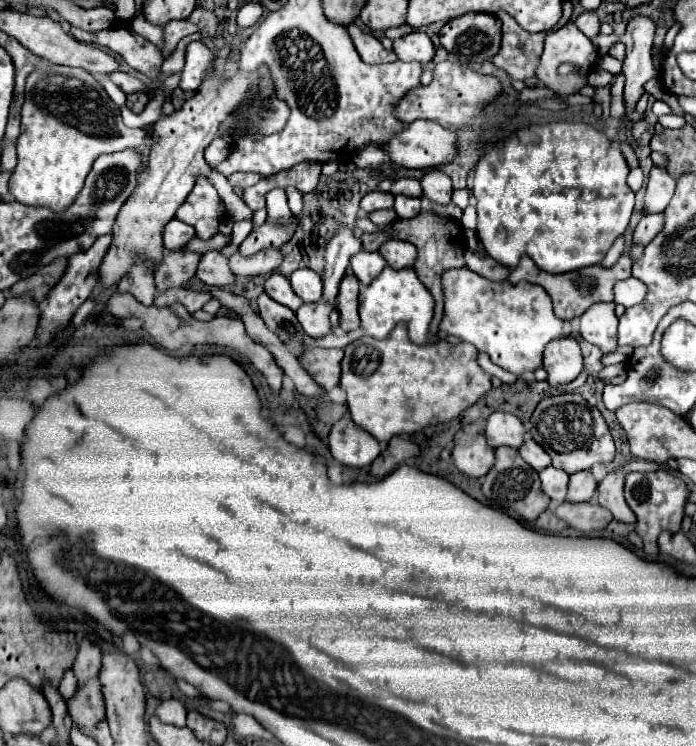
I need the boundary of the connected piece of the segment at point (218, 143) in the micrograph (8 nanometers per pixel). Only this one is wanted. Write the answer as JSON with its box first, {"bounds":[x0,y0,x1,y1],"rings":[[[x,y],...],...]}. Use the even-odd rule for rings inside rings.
{"bounds":[206,139,230,165],"rings":[[[214,139],[206,149],[206,161],[210,165],[216,165],[216,163],[224,161],[228,157],[228,153],[230,153],[230,143],[226,143],[224,139]]]}

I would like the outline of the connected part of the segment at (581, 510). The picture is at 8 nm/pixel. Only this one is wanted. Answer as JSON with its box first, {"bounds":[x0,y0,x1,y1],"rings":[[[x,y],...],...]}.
{"bounds":[556,501,612,533],"rings":[[[594,501],[562,503],[556,507],[556,515],[558,515],[558,519],[566,521],[568,527],[582,531],[582,533],[602,531],[612,521],[612,513]]]}

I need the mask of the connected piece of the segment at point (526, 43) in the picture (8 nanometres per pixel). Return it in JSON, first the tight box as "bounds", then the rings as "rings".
{"bounds":[490,11,548,81],"rings":[[[496,11],[502,21],[500,51],[490,59],[496,67],[504,69],[512,79],[524,81],[532,77],[544,47],[548,31],[528,33],[506,11]]]}

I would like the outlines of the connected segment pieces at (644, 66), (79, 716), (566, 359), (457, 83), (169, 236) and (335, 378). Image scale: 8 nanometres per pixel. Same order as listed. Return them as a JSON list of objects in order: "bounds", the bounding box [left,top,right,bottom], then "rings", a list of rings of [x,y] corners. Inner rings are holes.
[{"bounds":[591,15,656,111],"rings":[[[632,15],[632,19],[628,21],[628,27],[626,27],[624,35],[598,34],[594,39],[591,39],[592,43],[598,49],[600,56],[607,54],[610,47],[617,41],[624,41],[626,43],[626,59],[624,59],[624,67],[622,67],[622,73],[626,75],[626,85],[624,85],[626,111],[632,111],[636,107],[638,99],[644,93],[644,83],[656,75],[656,69],[654,69],[654,63],[652,63],[652,55],[650,55],[652,45],[654,45],[654,33],[656,33],[656,21],[652,17],[648,17],[648,15]]]},{"bounds":[68,679,104,727],"rings":[[[88,679],[74,697],[68,699],[70,717],[78,723],[78,727],[94,727],[104,717],[104,697],[100,691],[98,679]]]},{"bounds":[544,337,582,387],"rings":[[[570,337],[550,341],[544,349],[544,369],[548,373],[546,381],[552,387],[574,381],[582,371],[582,351],[578,341]]]},{"bounds":[396,61,500,127],"rings":[[[442,61],[434,69],[434,79],[430,85],[420,85],[408,91],[404,99],[396,105],[396,119],[410,123],[416,119],[430,119],[448,127],[464,127],[496,93],[500,91],[500,81],[488,75],[480,75],[472,69],[464,69],[460,63]]]},{"bounds":[164,219,196,251],"rings":[[[172,219],[172,221],[168,221],[166,223],[166,227],[164,227],[164,247],[166,249],[170,249],[170,251],[178,251],[178,249],[182,249],[192,237],[196,235],[196,231],[194,231],[194,227],[192,225],[188,225],[188,223],[182,223],[180,219]]]},{"bounds":[300,349,344,391],"rings":[[[306,349],[300,357],[300,365],[314,377],[314,381],[330,391],[340,381],[340,361],[344,357],[342,349]]]}]

